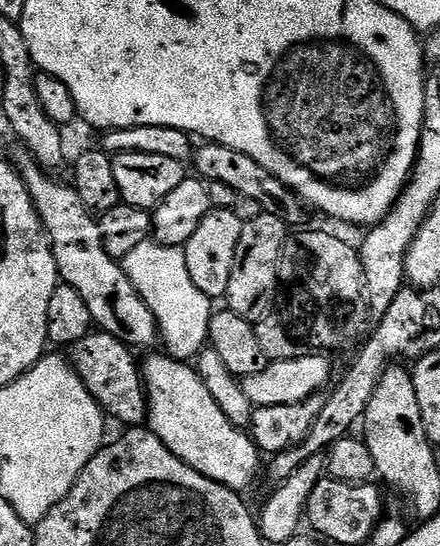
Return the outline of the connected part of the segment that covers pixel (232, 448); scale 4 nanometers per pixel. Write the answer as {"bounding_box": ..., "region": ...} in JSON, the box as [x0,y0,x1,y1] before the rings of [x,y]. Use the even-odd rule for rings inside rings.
{"bounding_box":[140,352,260,491],"region":[[[151,352],[147,356],[151,357],[140,365],[142,379],[146,383],[150,432],[157,435],[160,443],[164,443],[172,455],[188,463],[188,467],[200,471],[200,475],[219,481],[229,489],[246,491],[258,477],[260,450],[253,437],[233,425],[228,415],[216,407],[216,399],[212,399],[208,387],[204,387],[193,364],[177,356],[165,357],[158,352]]]}

